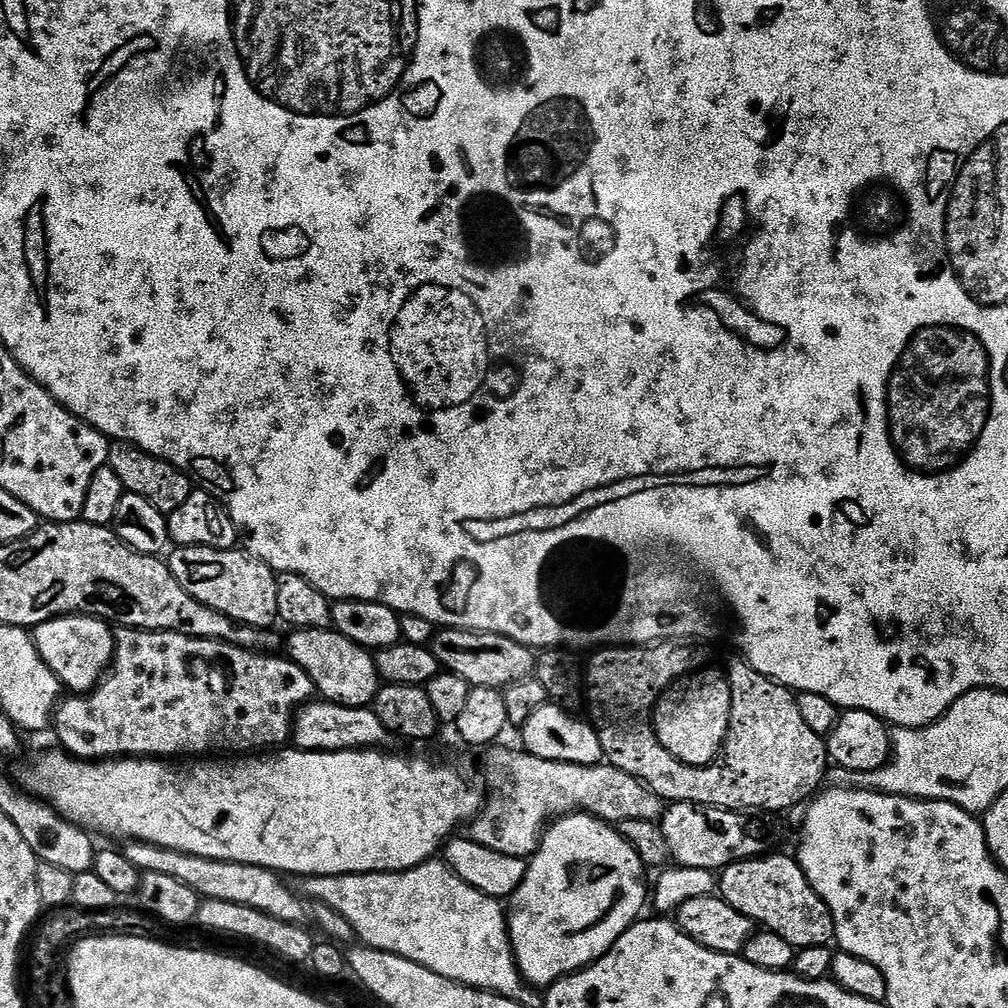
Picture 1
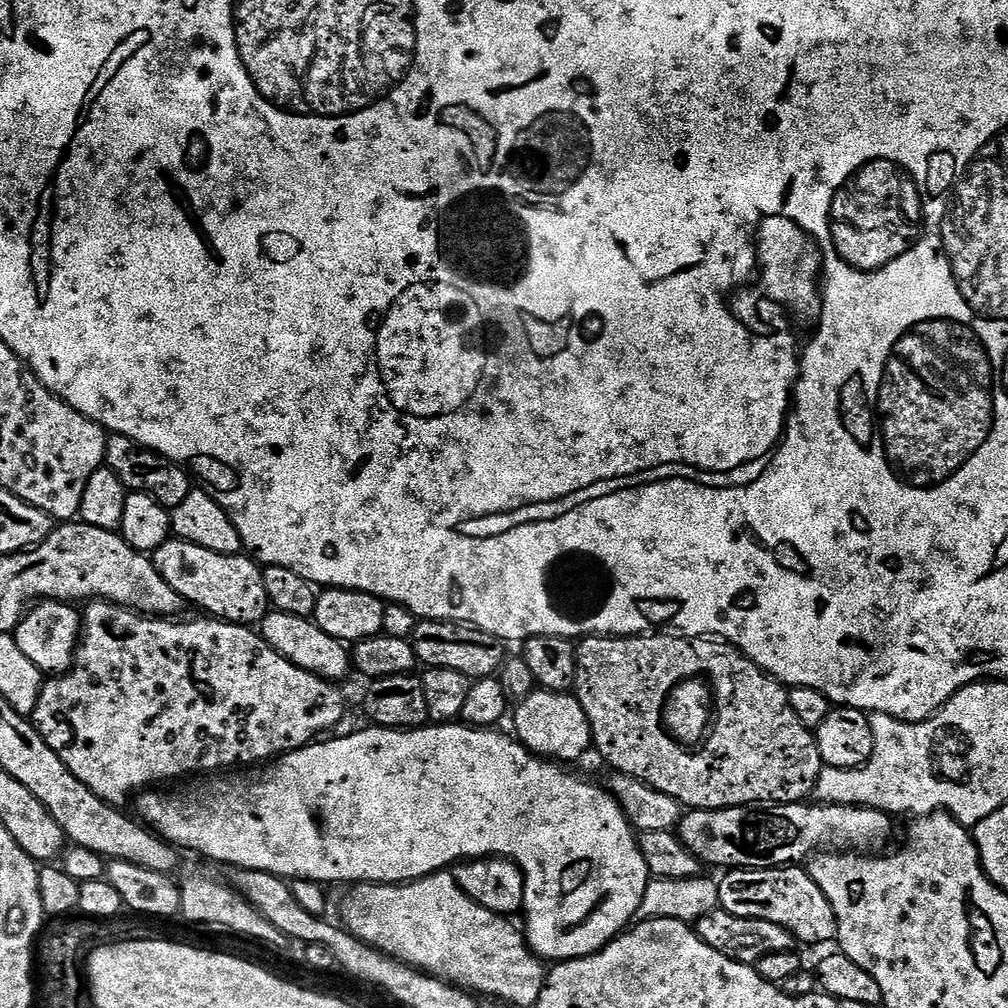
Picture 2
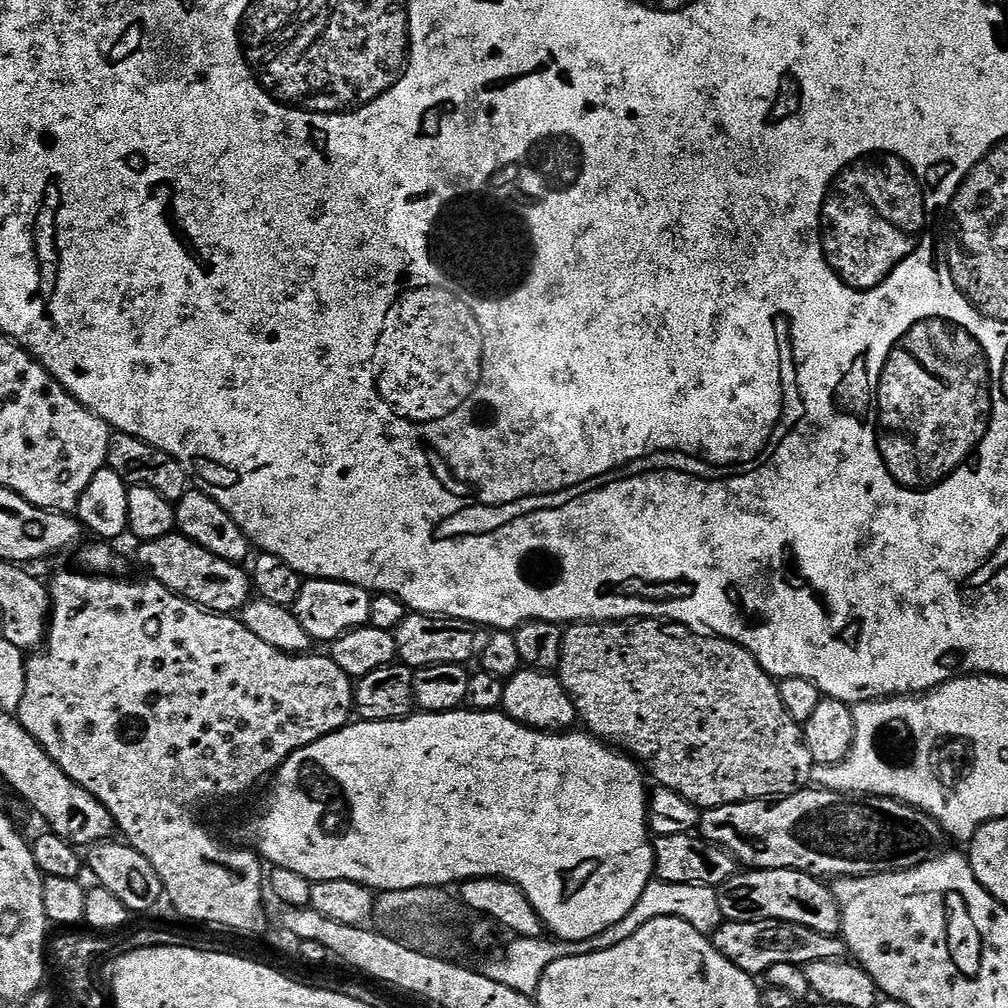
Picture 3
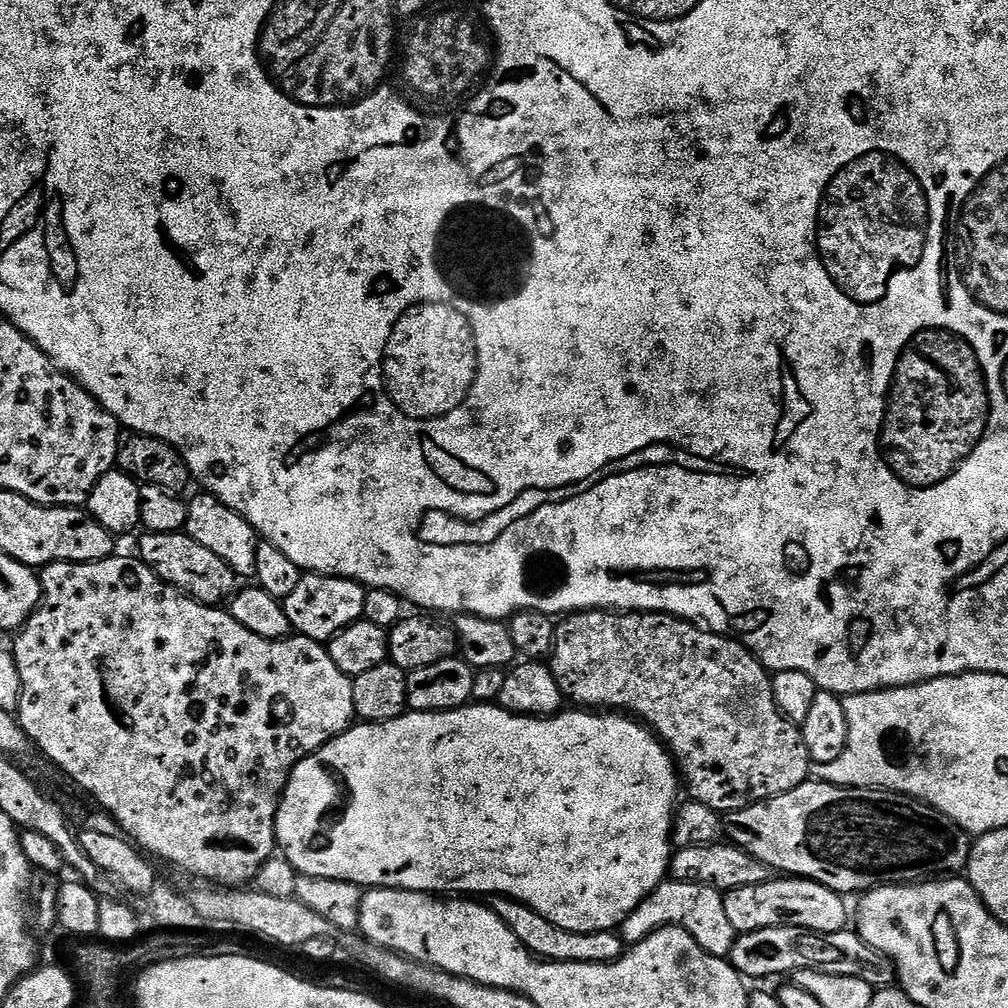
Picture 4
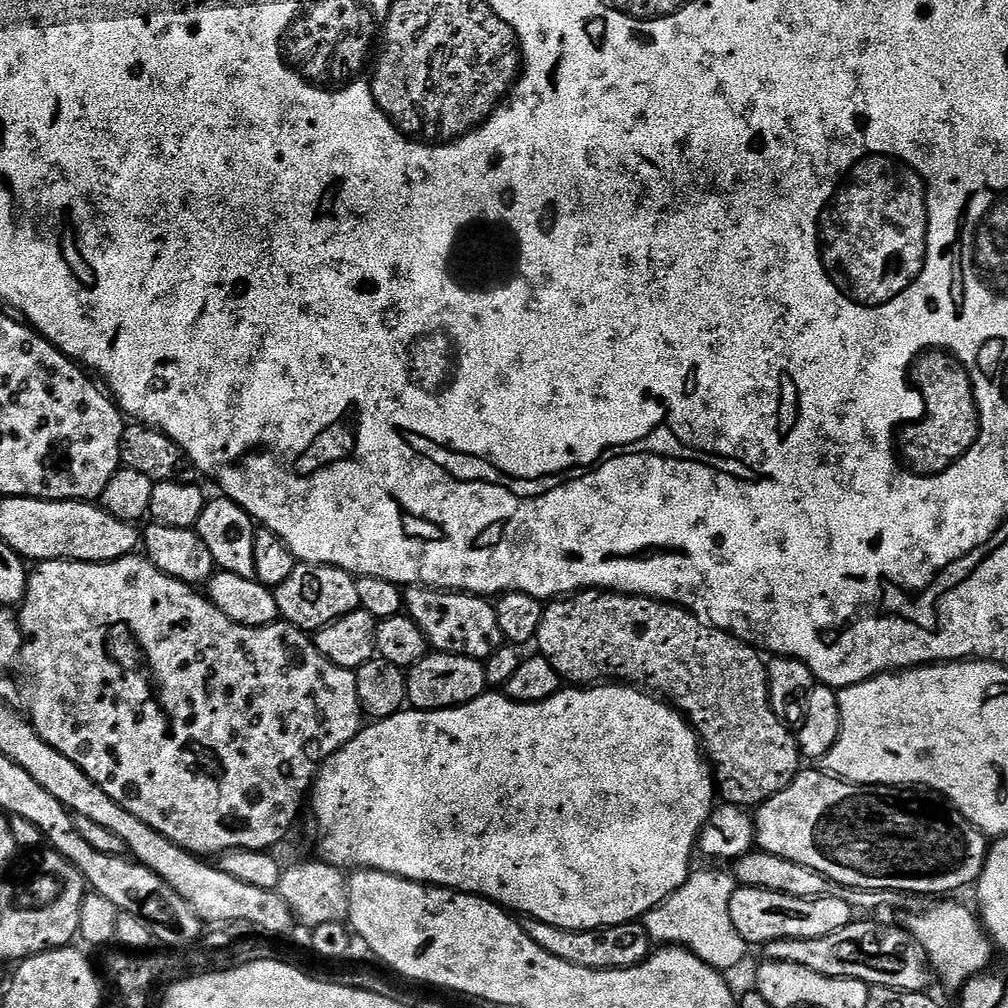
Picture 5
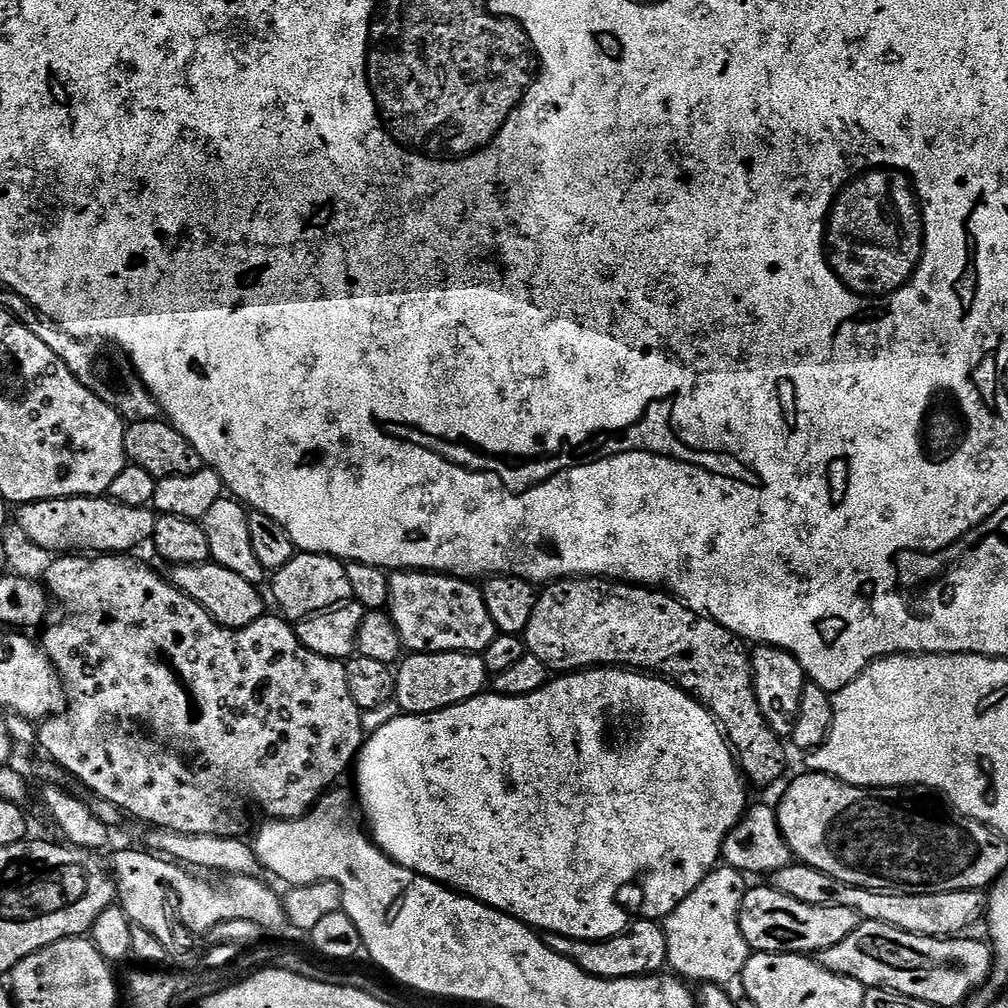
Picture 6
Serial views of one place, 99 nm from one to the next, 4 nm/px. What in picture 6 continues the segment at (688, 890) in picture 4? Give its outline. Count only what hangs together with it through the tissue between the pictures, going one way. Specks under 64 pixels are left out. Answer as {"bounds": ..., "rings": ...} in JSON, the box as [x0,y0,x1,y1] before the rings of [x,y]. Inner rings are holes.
{"bounds":[662,866,750,985],"rings":[[[717,866],[709,872],[669,916],[665,916],[662,927],[666,936],[666,954],[668,955],[667,967],[677,977],[685,981],[699,982],[700,984],[731,985],[731,980],[739,981],[744,975],[744,967],[750,955],[750,949],[746,938],[742,934],[740,925],[740,911],[742,910],[742,898],[747,894],[750,884],[745,873],[727,866]]]}

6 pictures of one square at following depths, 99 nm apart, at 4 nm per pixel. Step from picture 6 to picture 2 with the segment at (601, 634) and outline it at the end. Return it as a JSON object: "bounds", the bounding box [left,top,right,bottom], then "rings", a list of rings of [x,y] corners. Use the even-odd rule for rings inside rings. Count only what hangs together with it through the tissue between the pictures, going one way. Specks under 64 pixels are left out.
{"bounds":[574,634,822,810],"rings":[[[641,634],[639,636],[586,636],[583,637],[579,641],[577,650],[576,650],[576,683],[574,685],[574,695],[577,702],[582,706],[582,710],[586,710],[586,718],[590,722],[590,730],[592,731],[592,742],[595,748],[595,751],[600,751],[600,756],[605,760],[606,763],[609,764],[613,769],[611,770],[613,773],[622,775],[622,776],[633,776],[634,778],[638,778],[642,782],[646,782],[650,787],[654,790],[662,790],[662,794],[670,794],[670,798],[674,798],[679,804],[681,804],[685,809],[695,810],[698,808],[743,808],[745,806],[771,806],[774,804],[798,804],[804,801],[807,801],[809,797],[813,795],[816,791],[816,783],[818,782],[818,778],[820,777],[820,773],[822,771],[822,765],[820,762],[820,755],[818,754],[818,746],[816,745],[816,737],[814,735],[813,729],[807,728],[806,726],[802,726],[802,722],[798,722],[798,714],[794,714],[793,708],[790,706],[790,698],[788,697],[788,688],[785,685],[781,684],[779,680],[771,677],[768,673],[761,670],[760,667],[756,665],[756,663],[747,656],[744,655],[743,652],[740,651],[739,648],[733,648],[731,644],[727,642],[717,642],[712,638],[692,638],[687,642],[680,642],[684,644],[676,644],[677,637],[675,635],[672,636],[660,636],[664,634]],[[696,677],[706,678],[708,684],[711,687],[712,695],[714,697],[714,719],[711,721],[710,731],[708,732],[706,739],[693,750],[691,747],[684,747],[678,741],[676,741],[671,734],[667,731],[664,726],[664,703],[667,702],[667,698],[672,690],[674,690],[676,684],[680,684],[684,680],[694,679]]]}

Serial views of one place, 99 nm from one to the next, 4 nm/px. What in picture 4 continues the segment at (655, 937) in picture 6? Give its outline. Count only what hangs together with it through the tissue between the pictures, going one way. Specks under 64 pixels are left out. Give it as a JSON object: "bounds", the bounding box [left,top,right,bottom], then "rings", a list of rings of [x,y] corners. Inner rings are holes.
{"bounds":[490,894,626,964],"rings":[[[496,894],[491,897],[490,907],[510,930],[514,930],[514,938],[522,942],[522,946],[532,953],[533,957],[553,964],[612,964],[619,960],[626,951],[624,939],[619,931],[611,932],[567,932],[554,922],[542,918],[542,914],[535,912],[530,906],[513,900],[507,894]]]}

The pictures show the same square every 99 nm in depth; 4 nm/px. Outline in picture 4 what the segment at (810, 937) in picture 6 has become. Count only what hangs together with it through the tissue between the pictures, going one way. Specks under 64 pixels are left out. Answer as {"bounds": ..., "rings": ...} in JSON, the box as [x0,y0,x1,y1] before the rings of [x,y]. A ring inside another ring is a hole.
{"bounds":[724,878,850,934],"rings":[[[773,878],[758,886],[742,886],[724,893],[726,915],[737,934],[774,926],[808,928],[812,932],[843,932],[850,924],[850,908],[848,912],[844,900],[841,893],[803,878]]]}

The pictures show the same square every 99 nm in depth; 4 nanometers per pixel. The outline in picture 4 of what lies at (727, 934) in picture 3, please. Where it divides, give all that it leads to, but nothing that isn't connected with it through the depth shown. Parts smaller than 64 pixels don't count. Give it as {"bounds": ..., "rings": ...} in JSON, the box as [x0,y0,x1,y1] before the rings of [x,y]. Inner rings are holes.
{"bounds":[730,926,897,990],"rings":[[[774,926],[737,935],[730,963],[741,976],[747,978],[751,972],[764,972],[769,978],[795,974],[802,970],[818,970],[822,974],[838,974],[850,978],[862,978],[879,990],[897,983],[896,965],[867,944],[855,930],[843,932],[812,932],[808,928]]]}

